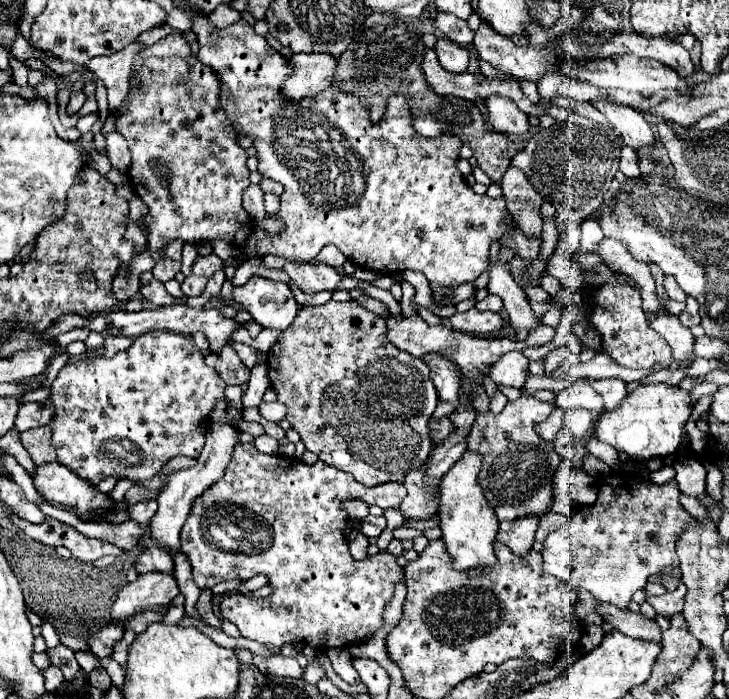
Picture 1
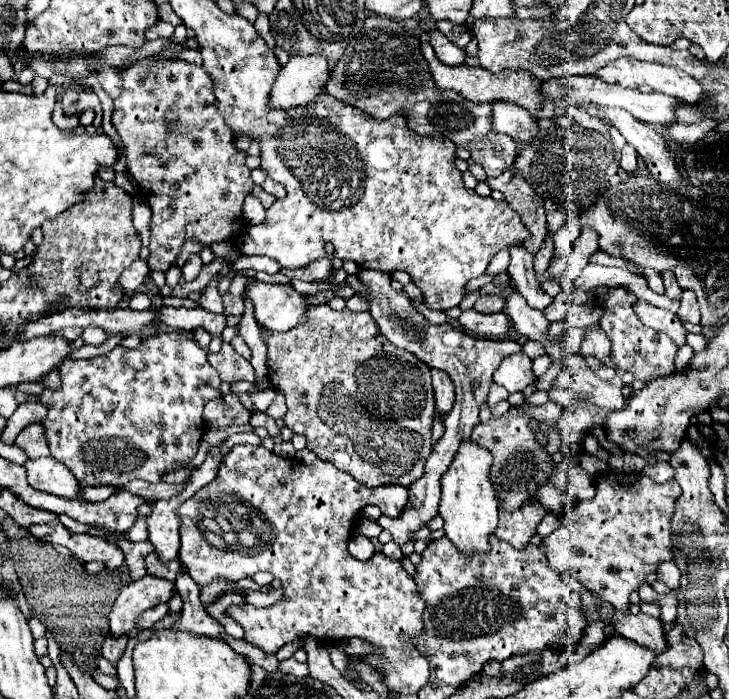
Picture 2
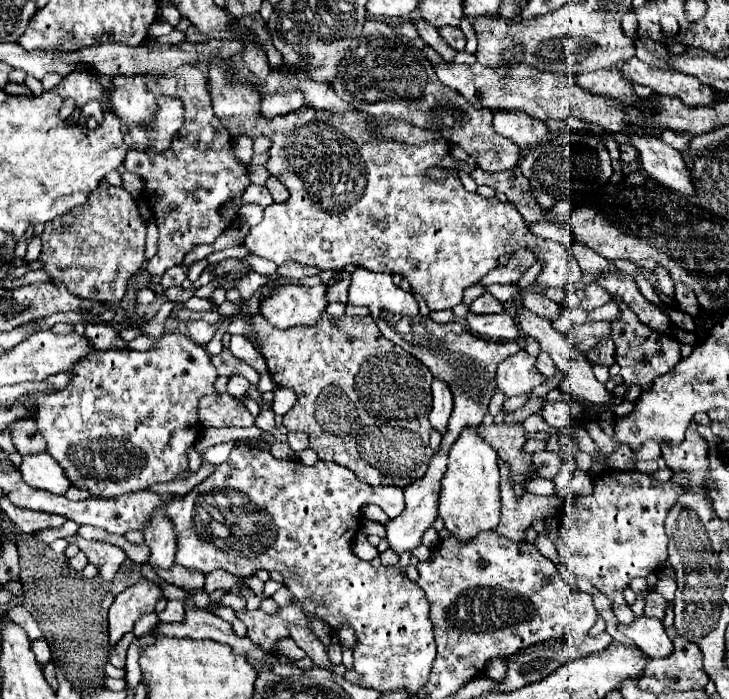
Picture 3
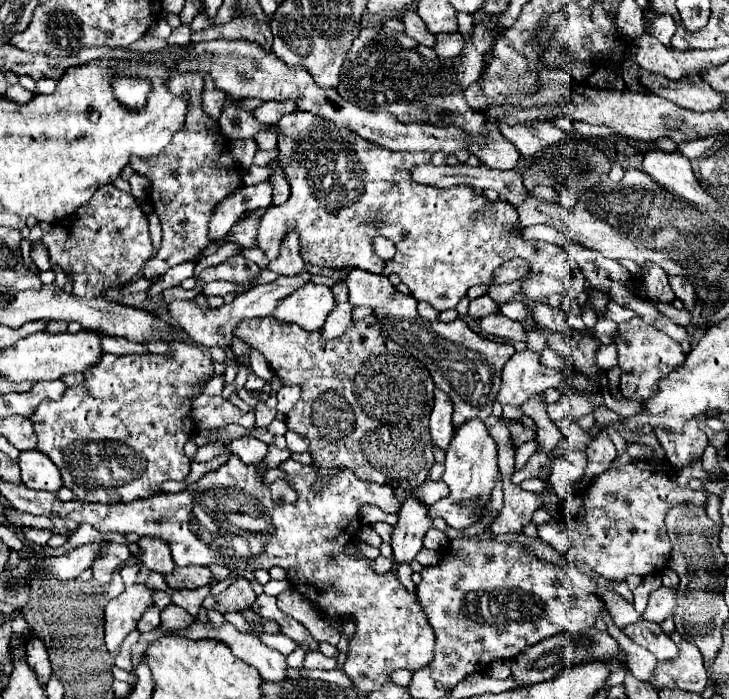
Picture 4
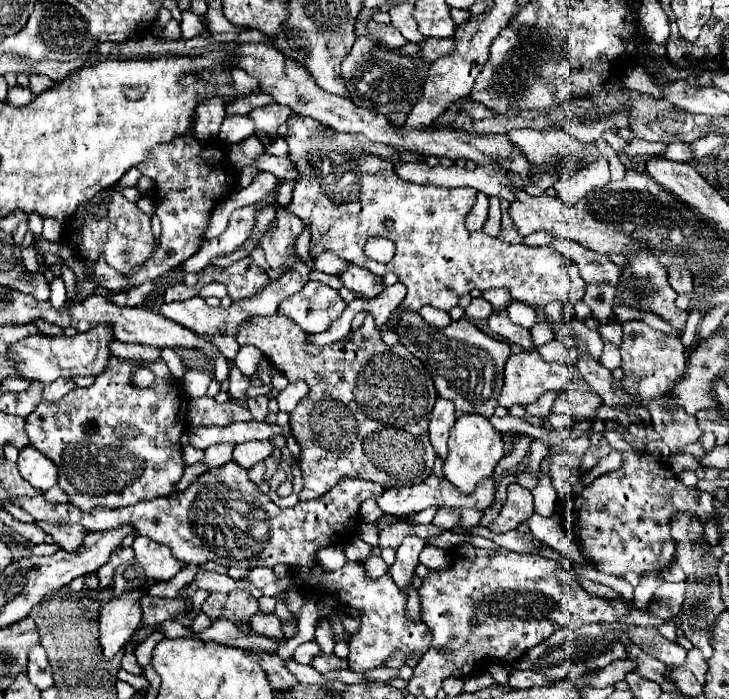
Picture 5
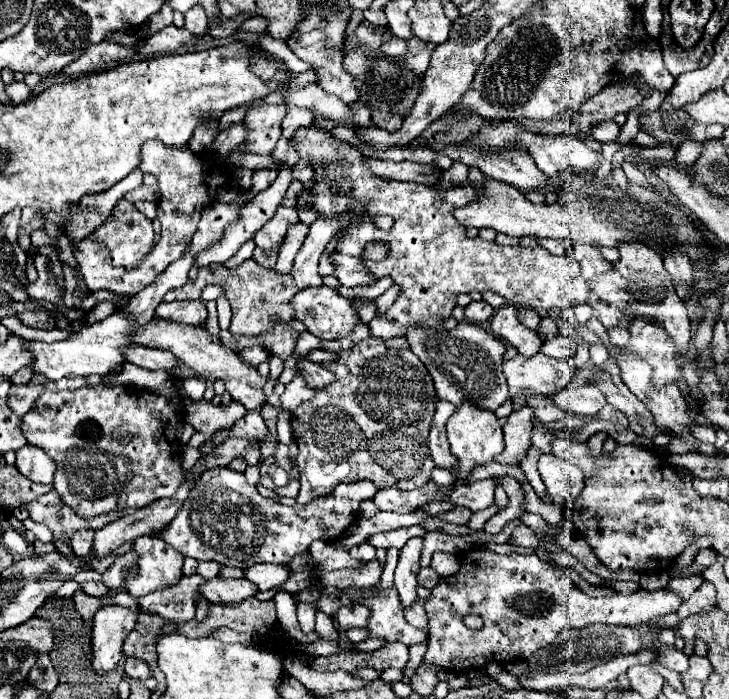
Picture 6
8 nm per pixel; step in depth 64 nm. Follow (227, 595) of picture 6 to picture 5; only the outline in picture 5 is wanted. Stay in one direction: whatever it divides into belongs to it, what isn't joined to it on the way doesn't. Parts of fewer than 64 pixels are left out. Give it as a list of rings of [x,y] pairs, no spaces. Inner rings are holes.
[[[198,570],[196,578],[186,586],[186,590],[180,590],[180,592],[184,592],[186,596],[192,596],[196,590],[206,590],[208,594],[230,594],[230,590],[250,590],[250,582],[248,580],[232,580],[230,576],[222,576],[222,574],[216,574],[216,572],[202,572],[202,570]]]

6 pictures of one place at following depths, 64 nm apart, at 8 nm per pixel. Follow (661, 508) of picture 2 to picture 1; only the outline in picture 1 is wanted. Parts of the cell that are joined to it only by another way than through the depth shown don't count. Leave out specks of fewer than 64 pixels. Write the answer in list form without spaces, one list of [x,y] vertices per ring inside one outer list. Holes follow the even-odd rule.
[[[640,476],[604,478],[600,482],[596,502],[592,506],[578,508],[566,526],[552,532],[544,540],[544,552],[542,552],[544,570],[548,574],[558,576],[560,580],[564,580],[566,584],[574,588],[580,586],[588,590],[600,602],[608,602],[624,610],[632,594],[636,590],[644,590],[648,576],[664,574],[666,566],[678,566],[678,556],[674,550],[676,538],[684,530],[684,526],[690,522],[690,516],[678,502],[678,496],[680,496],[680,490],[676,480],[670,480],[664,486],[658,486]]]

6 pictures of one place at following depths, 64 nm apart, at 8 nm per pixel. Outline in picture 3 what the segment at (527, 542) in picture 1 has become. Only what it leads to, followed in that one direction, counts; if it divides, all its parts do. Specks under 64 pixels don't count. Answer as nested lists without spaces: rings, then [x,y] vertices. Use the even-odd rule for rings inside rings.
[[[500,462],[500,496],[502,496],[502,516],[500,524],[496,526],[496,532],[500,536],[506,536],[514,542],[524,540],[524,532],[528,526],[532,526],[534,518],[554,517],[560,518],[562,500],[558,496],[536,496],[530,492],[524,492],[522,496],[516,496],[510,484],[510,466],[506,462]]]

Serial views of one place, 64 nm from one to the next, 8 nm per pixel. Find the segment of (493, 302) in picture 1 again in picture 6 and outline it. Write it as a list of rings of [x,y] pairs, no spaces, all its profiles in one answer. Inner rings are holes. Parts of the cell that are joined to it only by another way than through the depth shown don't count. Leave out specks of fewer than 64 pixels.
[[[480,300],[480,302],[470,302],[466,308],[464,308],[464,314],[466,314],[466,320],[468,322],[476,322],[476,324],[482,324],[482,322],[486,322],[486,320],[490,320],[492,318],[492,314],[494,314],[494,308],[488,304],[488,302],[484,302],[484,300]]]

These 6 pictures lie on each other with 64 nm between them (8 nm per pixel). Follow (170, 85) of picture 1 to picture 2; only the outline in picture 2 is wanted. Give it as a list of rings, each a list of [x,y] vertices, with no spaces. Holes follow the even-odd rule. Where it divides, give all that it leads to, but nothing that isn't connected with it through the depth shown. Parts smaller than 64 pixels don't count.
[[[144,58],[132,64],[132,68],[123,69],[120,78],[124,88],[114,100],[112,124],[126,146],[126,170],[138,182],[140,192],[144,192],[152,208],[148,266],[150,270],[164,272],[176,264],[184,242],[196,238],[196,242],[214,244],[232,238],[232,222],[244,222],[240,208],[254,182],[250,178],[248,166],[244,164],[246,154],[236,150],[232,130],[228,124],[224,124],[224,120],[220,120],[220,114],[214,108],[212,80],[208,80],[208,72],[204,72],[202,66],[194,66],[184,60]],[[166,114],[176,114],[172,128],[168,128],[164,120]]]

